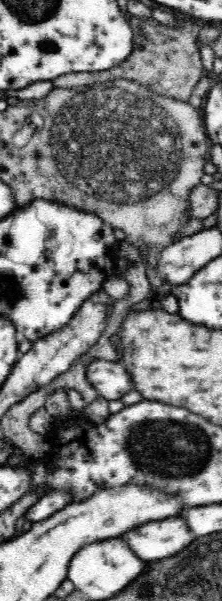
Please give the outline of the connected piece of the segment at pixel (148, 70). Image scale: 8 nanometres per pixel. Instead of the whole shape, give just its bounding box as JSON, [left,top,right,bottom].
[52,16,204,103]

